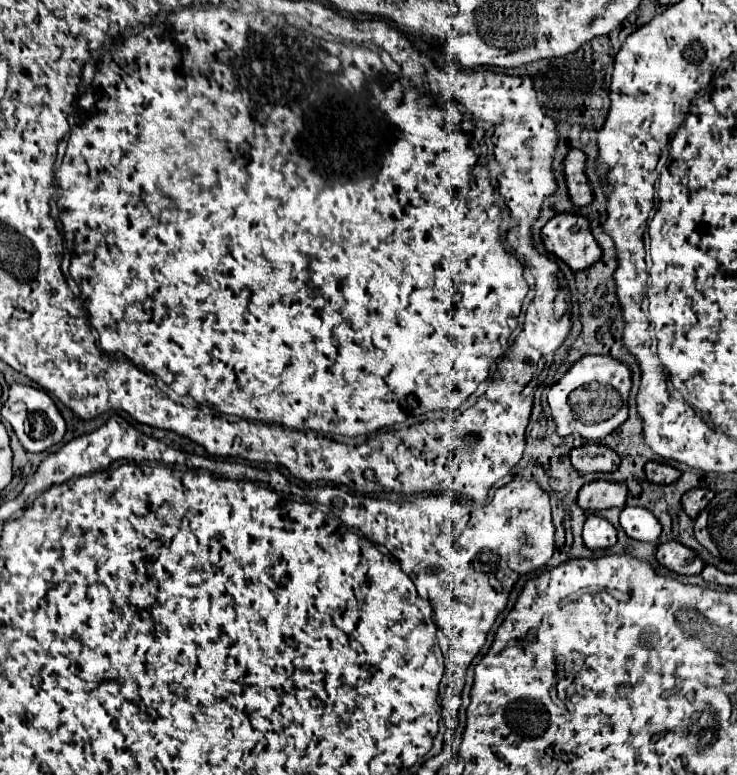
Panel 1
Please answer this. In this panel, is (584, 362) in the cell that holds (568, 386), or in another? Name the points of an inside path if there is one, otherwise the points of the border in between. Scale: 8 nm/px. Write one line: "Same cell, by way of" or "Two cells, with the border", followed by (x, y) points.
Same cell, by way of (582, 375)

